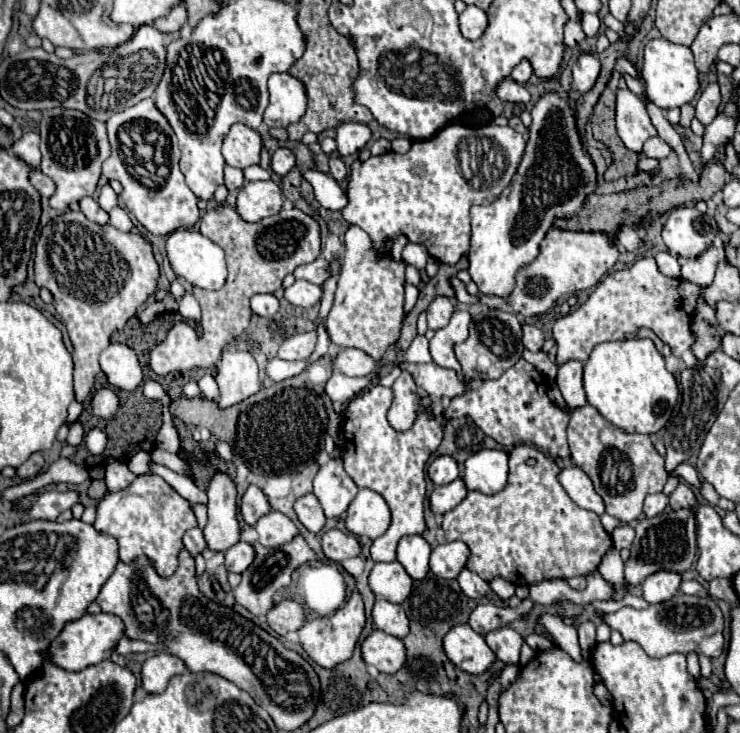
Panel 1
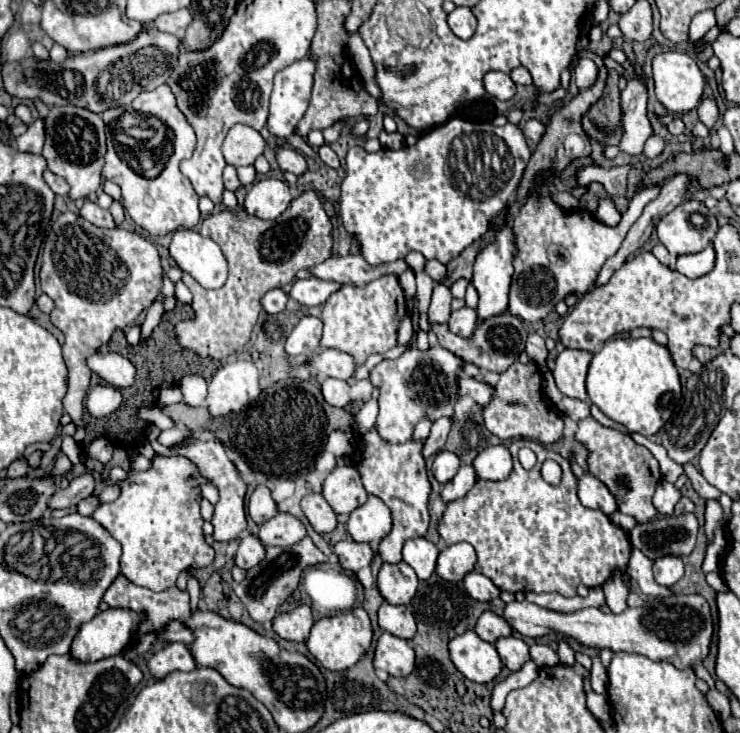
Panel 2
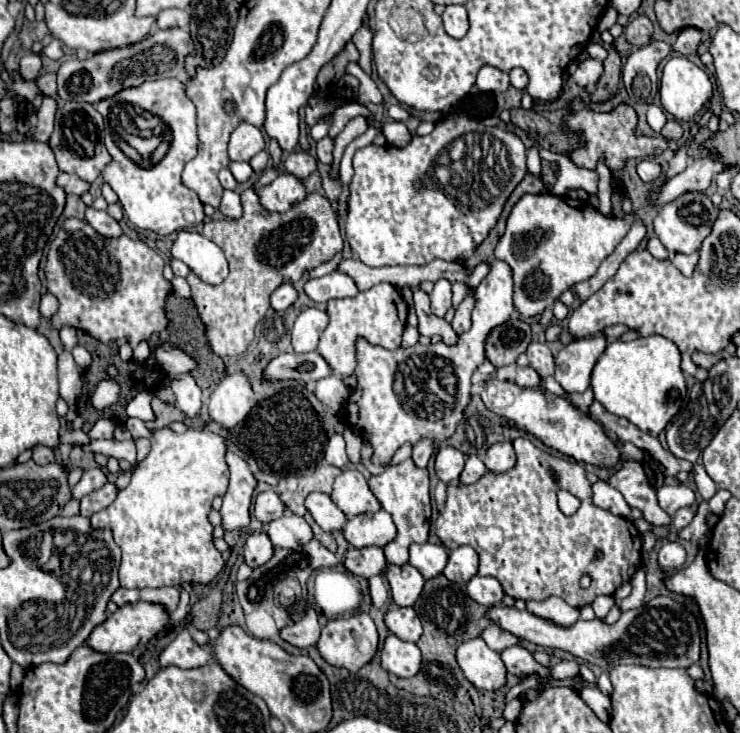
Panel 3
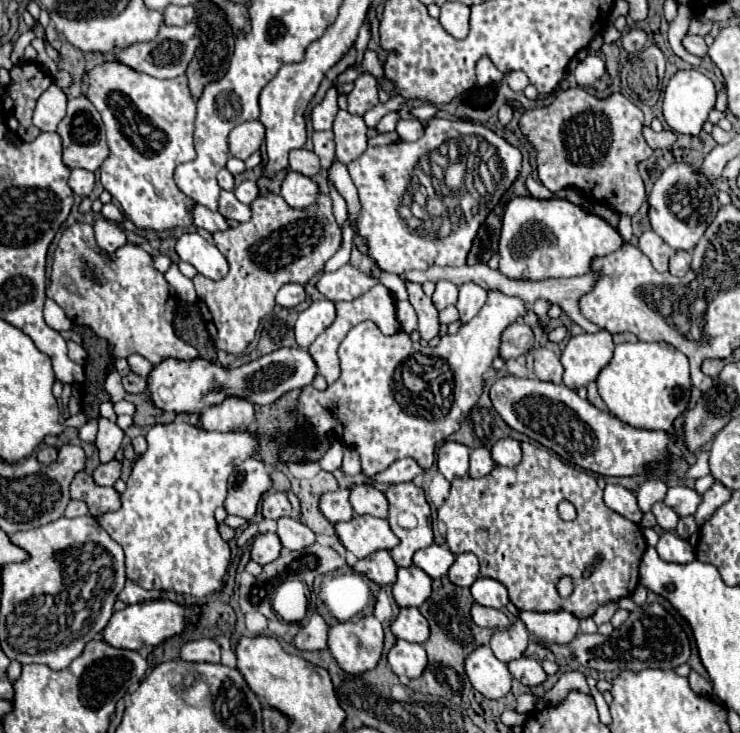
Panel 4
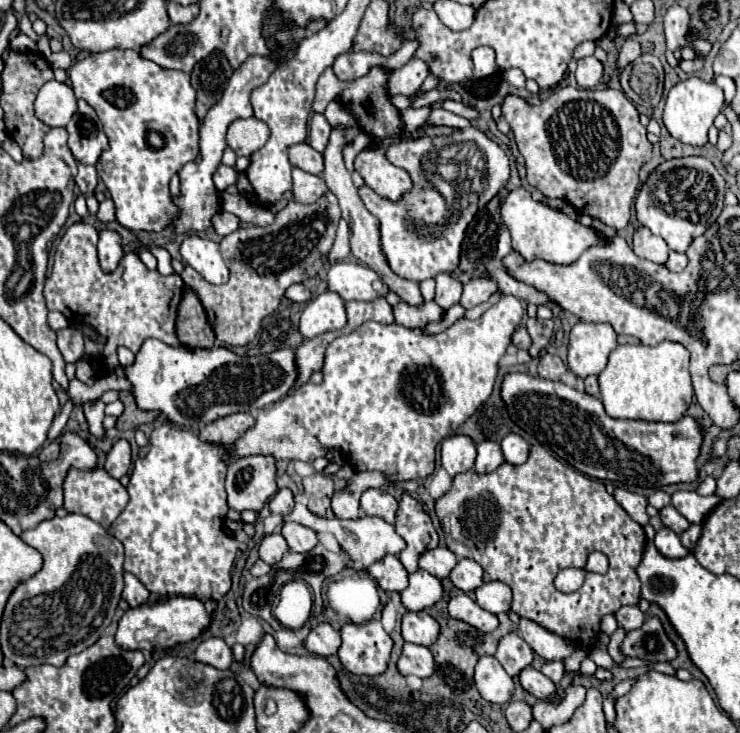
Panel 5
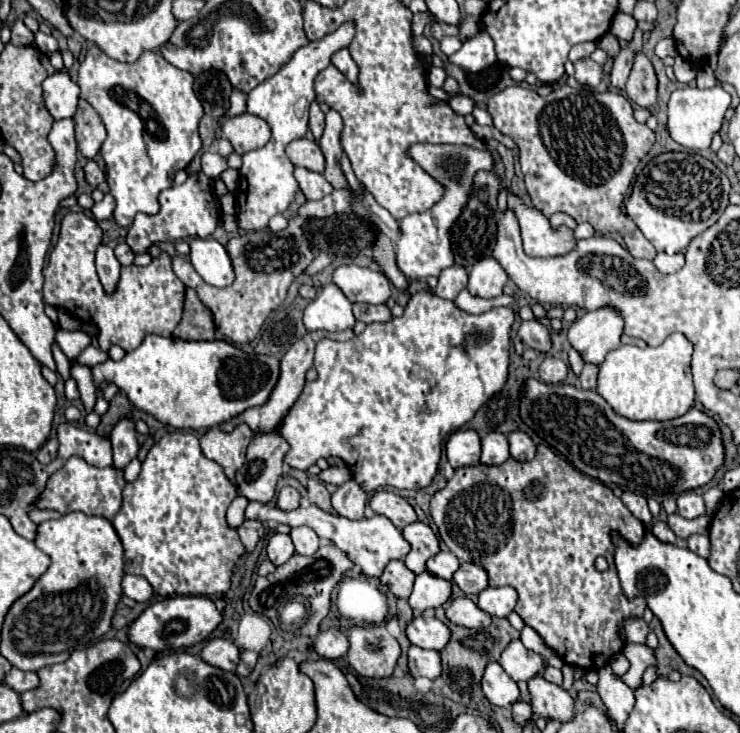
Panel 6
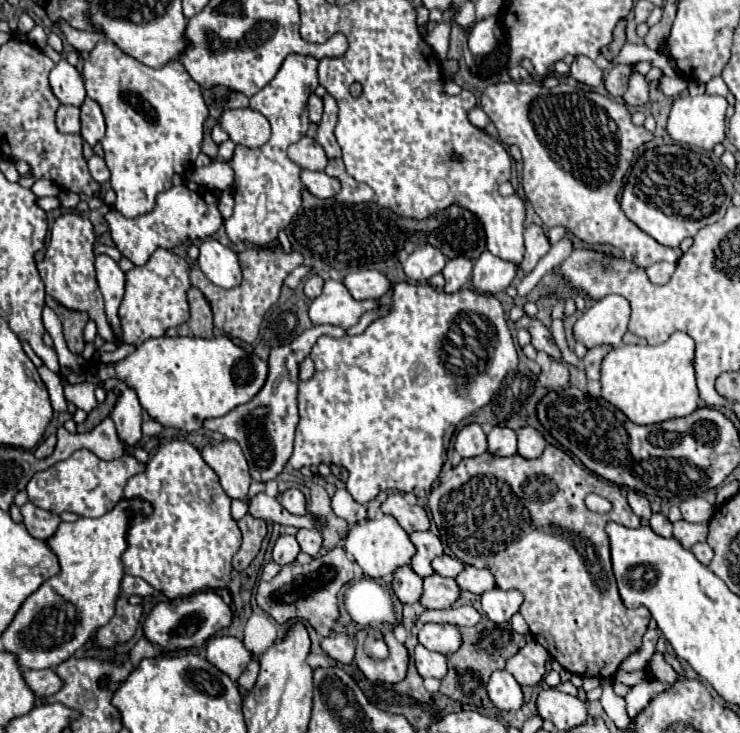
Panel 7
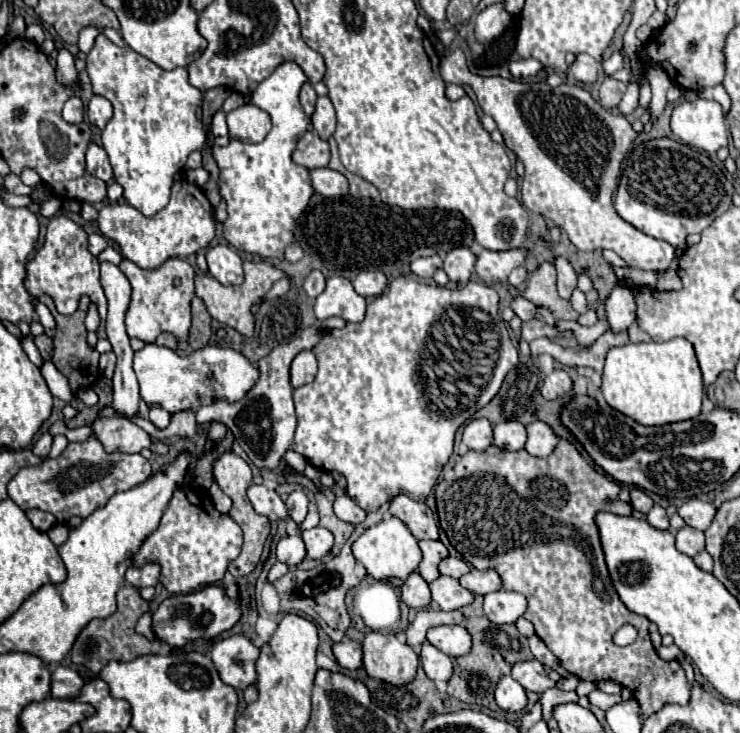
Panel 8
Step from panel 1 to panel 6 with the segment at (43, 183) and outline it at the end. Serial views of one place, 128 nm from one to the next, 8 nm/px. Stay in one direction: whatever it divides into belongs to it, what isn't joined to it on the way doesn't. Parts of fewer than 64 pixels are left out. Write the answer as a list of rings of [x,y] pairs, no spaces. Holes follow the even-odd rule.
[[[88,160],[88,164],[86,164],[84,172],[86,172],[86,180],[88,180],[92,186],[98,186],[98,184],[102,184],[102,182],[106,180],[106,178],[104,178],[102,168],[100,168],[94,160]]]

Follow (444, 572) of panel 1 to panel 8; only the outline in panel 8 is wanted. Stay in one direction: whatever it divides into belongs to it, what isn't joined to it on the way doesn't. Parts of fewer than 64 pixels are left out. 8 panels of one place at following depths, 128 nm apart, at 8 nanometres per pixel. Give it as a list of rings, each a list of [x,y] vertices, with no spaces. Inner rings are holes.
[[[472,568],[468,574],[460,578],[460,584],[468,588],[472,594],[490,594],[502,588],[502,578],[494,570],[476,570]]]

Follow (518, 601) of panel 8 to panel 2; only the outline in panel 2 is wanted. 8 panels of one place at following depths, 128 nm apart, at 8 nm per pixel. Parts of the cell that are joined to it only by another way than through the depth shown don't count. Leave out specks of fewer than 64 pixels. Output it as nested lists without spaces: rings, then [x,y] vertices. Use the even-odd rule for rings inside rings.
[[[470,572],[464,578],[464,586],[466,586],[466,592],[478,602],[492,602],[500,596],[500,590],[494,586],[494,582],[478,572]]]

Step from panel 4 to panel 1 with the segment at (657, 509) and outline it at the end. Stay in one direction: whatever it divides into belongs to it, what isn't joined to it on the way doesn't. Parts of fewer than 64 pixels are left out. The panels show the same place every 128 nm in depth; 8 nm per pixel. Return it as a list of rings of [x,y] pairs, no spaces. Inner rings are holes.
[[[590,404],[570,414],[568,444],[572,462],[590,476],[596,492],[606,502],[606,512],[622,522],[638,520],[642,516],[644,498],[662,492],[666,484],[668,472],[664,468],[664,458],[654,450],[650,438],[646,434],[628,434],[612,426],[612,422]]]

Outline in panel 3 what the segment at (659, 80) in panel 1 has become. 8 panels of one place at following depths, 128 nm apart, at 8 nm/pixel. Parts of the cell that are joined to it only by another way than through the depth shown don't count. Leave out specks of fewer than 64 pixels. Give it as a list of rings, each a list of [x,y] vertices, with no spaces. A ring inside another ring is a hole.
[[[670,58],[660,80],[660,100],[678,122],[692,122],[710,102],[712,82],[708,74],[688,58]]]

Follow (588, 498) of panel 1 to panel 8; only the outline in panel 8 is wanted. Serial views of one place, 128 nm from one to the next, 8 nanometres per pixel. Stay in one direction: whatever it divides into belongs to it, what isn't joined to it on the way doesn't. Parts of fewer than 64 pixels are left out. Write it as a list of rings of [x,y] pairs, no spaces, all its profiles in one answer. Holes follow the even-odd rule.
[[[632,488],[630,490],[630,498],[632,498],[632,506],[636,510],[640,510],[642,514],[646,514],[650,508],[652,508],[652,498],[642,490],[642,488]]]

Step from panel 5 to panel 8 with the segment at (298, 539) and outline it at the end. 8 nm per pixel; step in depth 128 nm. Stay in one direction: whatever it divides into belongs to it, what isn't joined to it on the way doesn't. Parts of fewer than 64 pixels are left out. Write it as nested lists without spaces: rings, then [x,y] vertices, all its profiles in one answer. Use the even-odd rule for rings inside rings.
[[[322,526],[304,530],[302,532],[302,540],[306,544],[308,558],[312,558],[312,560],[322,560],[332,550],[332,542],[334,542],[332,532],[324,530]]]

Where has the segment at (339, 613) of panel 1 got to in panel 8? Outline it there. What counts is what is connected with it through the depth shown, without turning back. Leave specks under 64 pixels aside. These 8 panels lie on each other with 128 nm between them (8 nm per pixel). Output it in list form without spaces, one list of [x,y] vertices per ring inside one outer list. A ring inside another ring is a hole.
[[[370,632],[364,642],[364,668],[374,680],[392,686],[406,686],[414,680],[420,666],[418,654],[394,634]]]

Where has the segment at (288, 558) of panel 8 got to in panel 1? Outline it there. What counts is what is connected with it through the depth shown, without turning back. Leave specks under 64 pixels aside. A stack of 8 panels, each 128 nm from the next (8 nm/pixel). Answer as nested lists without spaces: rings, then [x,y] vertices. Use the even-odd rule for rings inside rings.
[[[238,542],[236,546],[228,548],[226,550],[226,568],[228,572],[244,572],[250,564],[252,564],[252,558],[254,558],[254,550],[252,550],[252,544],[248,542]]]

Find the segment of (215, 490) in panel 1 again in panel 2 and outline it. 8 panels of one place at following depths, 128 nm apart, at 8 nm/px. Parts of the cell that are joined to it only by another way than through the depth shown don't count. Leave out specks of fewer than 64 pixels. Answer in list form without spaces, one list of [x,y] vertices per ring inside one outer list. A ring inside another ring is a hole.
[[[158,430],[148,434],[148,440],[150,440],[150,444],[152,444],[154,452],[158,452],[158,454],[162,454],[162,456],[182,454],[182,456],[190,458],[190,460],[198,466],[200,474],[202,474],[204,478],[208,478],[208,482],[210,482],[210,484],[214,484],[214,486],[218,488],[218,492],[220,492],[220,500],[218,500],[216,510],[214,510],[214,516],[212,516],[214,540],[218,540],[218,542],[228,542],[228,540],[238,538],[238,534],[240,534],[242,530],[246,530],[244,496],[246,496],[246,488],[248,488],[248,486],[246,486],[246,482],[240,478],[238,468],[236,468],[236,466],[230,462],[230,458],[226,456],[224,446],[220,446],[220,442],[214,438],[214,434],[212,434],[212,432],[204,432],[204,434],[200,434],[200,438],[198,438],[198,440],[194,440],[192,444],[188,444],[188,446],[184,446],[184,448],[178,448],[178,450],[170,450],[170,448],[166,448],[166,446],[158,444],[158,442],[156,442],[156,436],[158,436]]]

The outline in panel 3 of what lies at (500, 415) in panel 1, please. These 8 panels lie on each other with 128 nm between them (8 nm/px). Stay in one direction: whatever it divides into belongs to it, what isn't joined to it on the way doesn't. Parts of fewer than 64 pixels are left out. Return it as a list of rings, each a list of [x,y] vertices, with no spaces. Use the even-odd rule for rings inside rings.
[[[528,366],[528,368],[518,368],[518,376],[516,376],[514,382],[516,382],[518,386],[530,388],[530,386],[538,386],[538,384],[540,384],[540,376],[538,376],[536,370],[532,370],[530,366]],[[420,440],[420,442],[414,446],[414,450],[412,450],[412,462],[414,462],[418,468],[426,468],[432,452],[434,452],[432,440]]]

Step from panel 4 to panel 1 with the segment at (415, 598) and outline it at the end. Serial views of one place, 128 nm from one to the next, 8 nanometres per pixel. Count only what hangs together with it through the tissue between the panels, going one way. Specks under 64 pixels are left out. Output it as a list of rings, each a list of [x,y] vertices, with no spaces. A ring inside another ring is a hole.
[[[378,562],[370,572],[370,588],[376,596],[382,596],[394,604],[402,604],[412,590],[412,578],[404,566],[400,566],[400,562]]]

